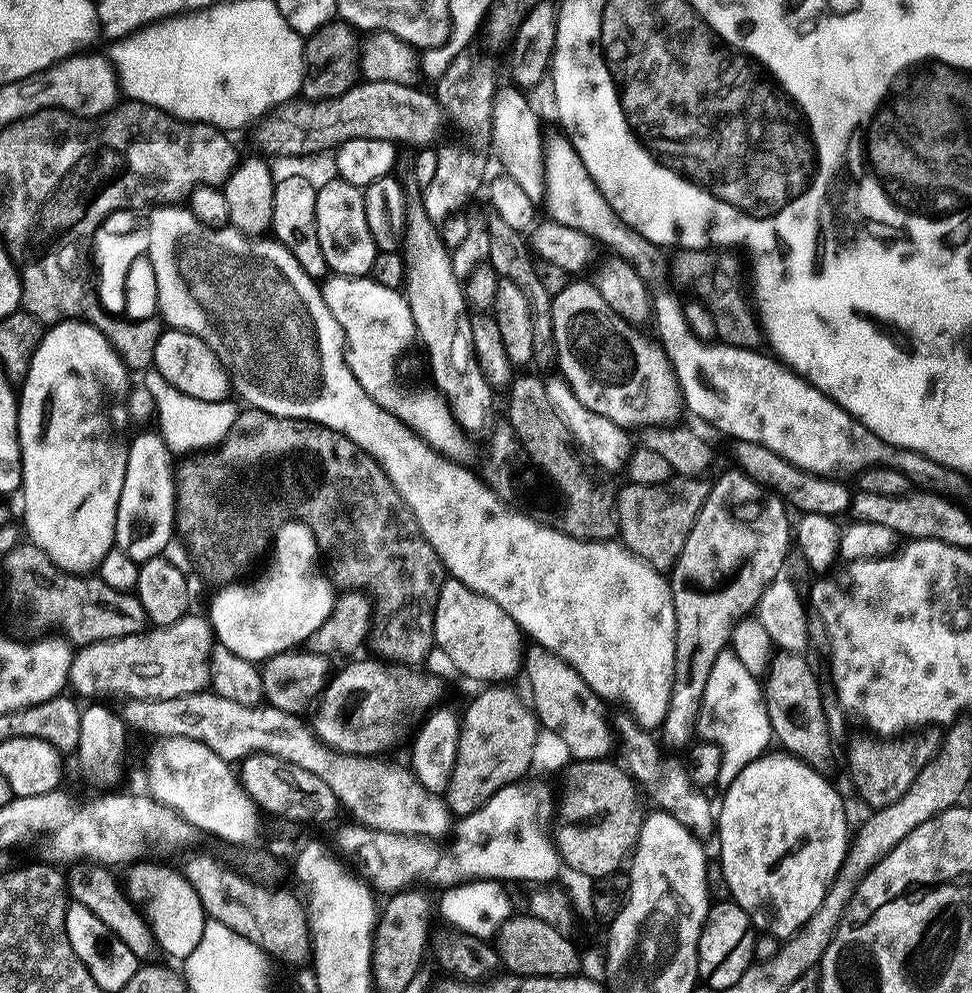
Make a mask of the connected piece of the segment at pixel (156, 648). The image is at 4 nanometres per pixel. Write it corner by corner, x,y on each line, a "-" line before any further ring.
189,614
173,624
156,626
133,636
83,645
73,655
68,671
71,691
77,697
116,695
153,702
205,691
209,687
208,656
214,633
209,621
200,616

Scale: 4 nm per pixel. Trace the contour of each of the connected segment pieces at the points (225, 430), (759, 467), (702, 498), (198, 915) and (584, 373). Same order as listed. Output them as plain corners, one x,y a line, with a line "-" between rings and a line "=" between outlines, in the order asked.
154,370
145,371
143,376
142,387
150,390
155,419
160,419
158,431
168,444
169,452
173,454
194,452
190,454
196,454
201,450
212,450
216,445
222,443
228,433
232,431
238,415
238,408
231,404
231,399
206,402
198,398
190,398
179,392
174,386
170,386
166,382
166,378
162,378
=
736,440
734,446
736,446
735,467
747,473
752,480
757,480
764,487
771,488
777,496
787,501
793,509
796,507
797,513
809,512
810,514
839,518
843,512
847,513
851,509
853,493
848,492
846,485
839,484
839,479
802,470
786,458
774,454
774,450
770,450
758,442
=
677,475
675,478
669,478
654,486
625,483
623,487
624,489
621,487
616,494
616,500
622,500
622,510
616,510
616,512
624,512
624,516
626,516
626,512
630,512
630,506
634,506
632,508
634,512
644,512
646,514
646,526
644,526
644,520
638,520
638,514
636,514
636,518
630,518
630,520
624,518
621,524
618,525
618,536
624,547
634,546
633,553
638,557
646,554
644,561
655,569
656,562
670,562
670,556
672,556
670,550
674,550
674,542
686,540
698,518
698,514
702,510
702,506
706,502
710,487
709,481
706,482
704,478
697,478
696,476
=
141,864
127,869
129,872
126,895
139,907
144,919
148,921
155,943
159,947
161,944
162,947
168,948
169,954
177,962
183,962
188,959
188,955
202,938
202,930
206,923
202,902
190,886
190,882
179,871
163,872
160,868
147,868
=
569,282
566,290
562,290
552,298
552,329
554,330
554,346
556,347
556,364
558,365
559,375
568,383
570,390
578,398
578,402
582,402
582,406
586,406
586,410
594,410
594,414
610,418
621,426
629,426
628,424
640,424
639,426
664,426
679,414
680,408
682,412
682,397
680,394
680,385
676,383
676,374
672,370
672,363
668,361
668,356
664,349
653,345
650,346
642,338
641,334
633,325
620,317
617,312
610,310
610,306
602,298
599,287
595,283
592,284
576,284

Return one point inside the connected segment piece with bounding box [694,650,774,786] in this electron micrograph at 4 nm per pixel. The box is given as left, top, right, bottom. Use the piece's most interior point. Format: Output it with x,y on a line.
732,715

